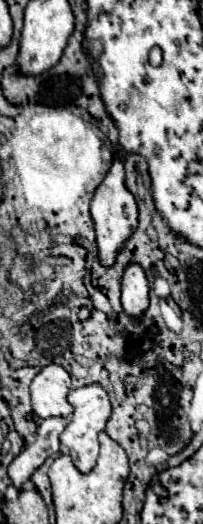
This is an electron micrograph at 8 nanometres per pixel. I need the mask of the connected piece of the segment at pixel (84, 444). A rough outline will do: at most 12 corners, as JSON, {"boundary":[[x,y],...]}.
{"boundary":[[101,385],[69,391],[73,405],[61,445],[89,473],[99,455],[97,435],[111,415]]}

